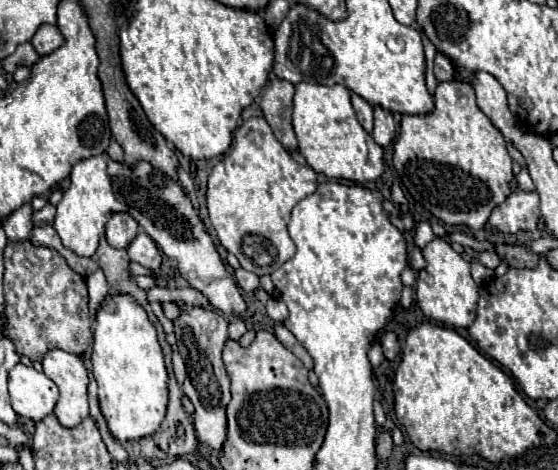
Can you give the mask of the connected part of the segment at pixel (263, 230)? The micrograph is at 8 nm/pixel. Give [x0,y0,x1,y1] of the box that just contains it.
[206,116,318,276]

